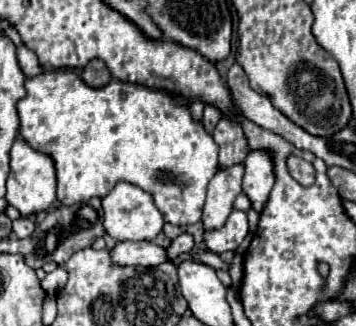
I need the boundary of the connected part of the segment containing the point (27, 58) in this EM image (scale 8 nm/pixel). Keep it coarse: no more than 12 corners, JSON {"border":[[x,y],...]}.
{"border":[[22,45],[17,58],[25,76],[43,72],[36,54]]}

